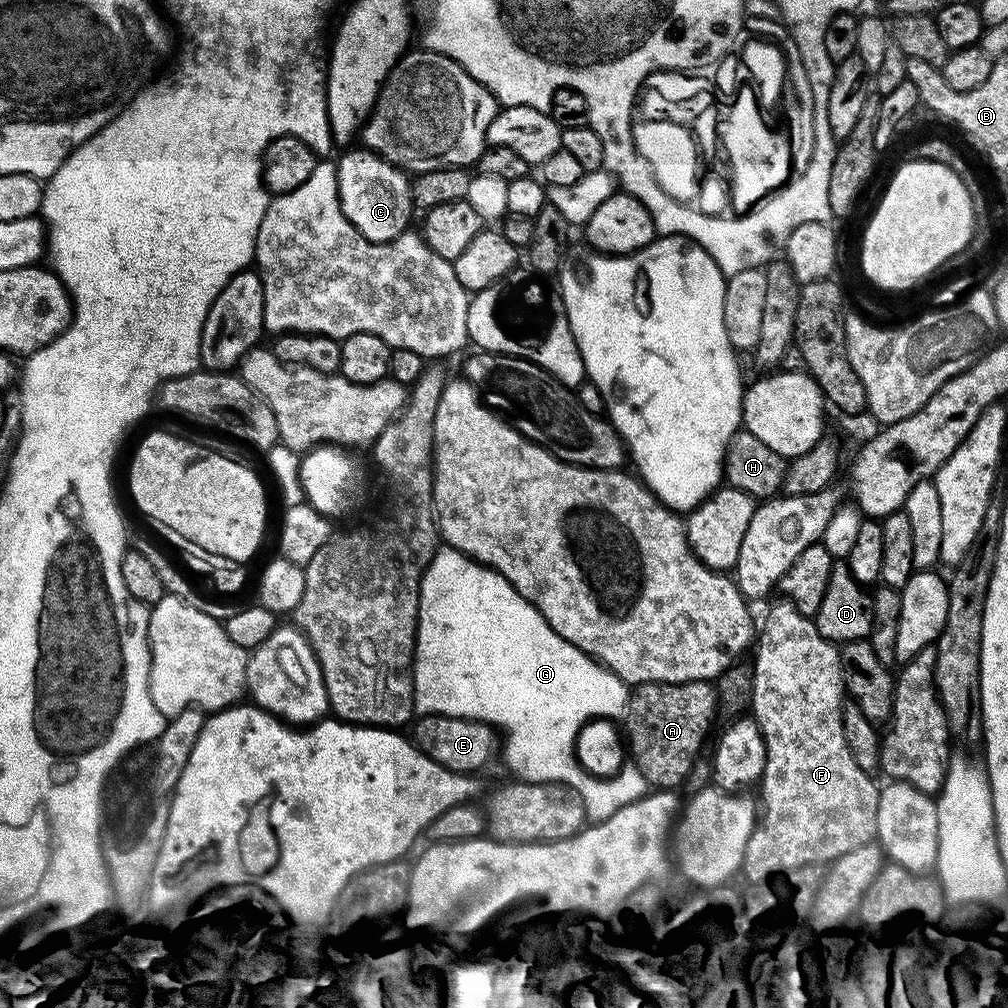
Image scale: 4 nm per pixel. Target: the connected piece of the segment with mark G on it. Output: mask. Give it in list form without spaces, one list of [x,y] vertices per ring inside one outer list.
[[[444,546],[437,551],[420,583],[420,617],[416,619],[414,700],[417,705],[424,704],[425,713],[461,716],[463,720],[491,724],[502,733],[502,756],[504,752],[509,770],[516,775],[513,777],[529,784],[569,784],[584,799],[585,813],[599,822],[641,799],[646,785],[635,766],[627,766],[617,776],[599,780],[578,761],[574,751],[577,736],[589,722],[599,721],[602,718],[599,716],[623,717],[629,695],[629,685],[562,639],[539,610],[510,586],[506,577],[453,548]]]

